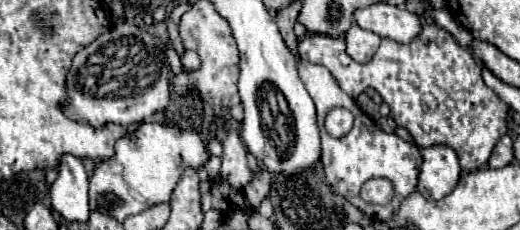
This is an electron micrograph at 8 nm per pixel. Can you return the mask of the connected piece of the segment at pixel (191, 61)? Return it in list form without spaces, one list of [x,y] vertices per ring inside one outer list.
[[[186,50],[186,52],[184,52],[182,64],[184,64],[184,68],[188,68],[188,70],[200,70],[200,66],[202,66],[202,62],[200,62],[200,58],[198,58],[198,54],[196,54],[194,50]]]

